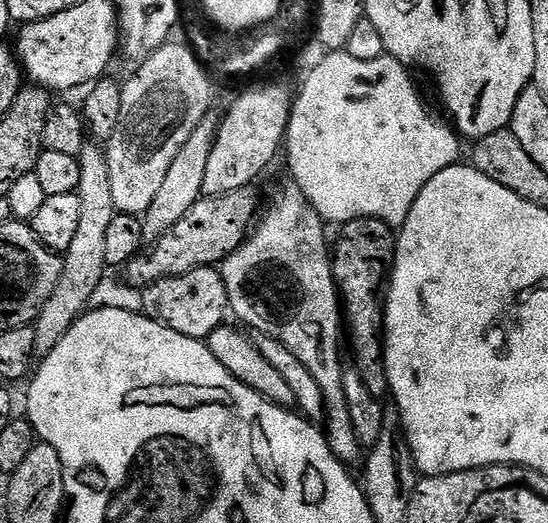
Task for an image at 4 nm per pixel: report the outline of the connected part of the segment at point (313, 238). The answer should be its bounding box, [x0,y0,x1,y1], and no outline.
[219,180,365,467]

